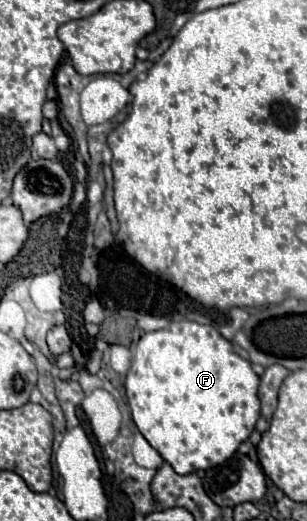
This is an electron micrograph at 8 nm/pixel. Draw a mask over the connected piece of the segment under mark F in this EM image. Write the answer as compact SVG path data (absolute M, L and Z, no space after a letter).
M166 315L160 323L164 323L160 331L134 332L132 343L138 341L138 345L132 367L126 375L126 395L132 419L144 439L166 463L172 465L178 475L218 467L236 453L242 441L250 437L260 417L258 375L246 359L234 353L232 343L226 341L214 327L189 319L170 319Z

